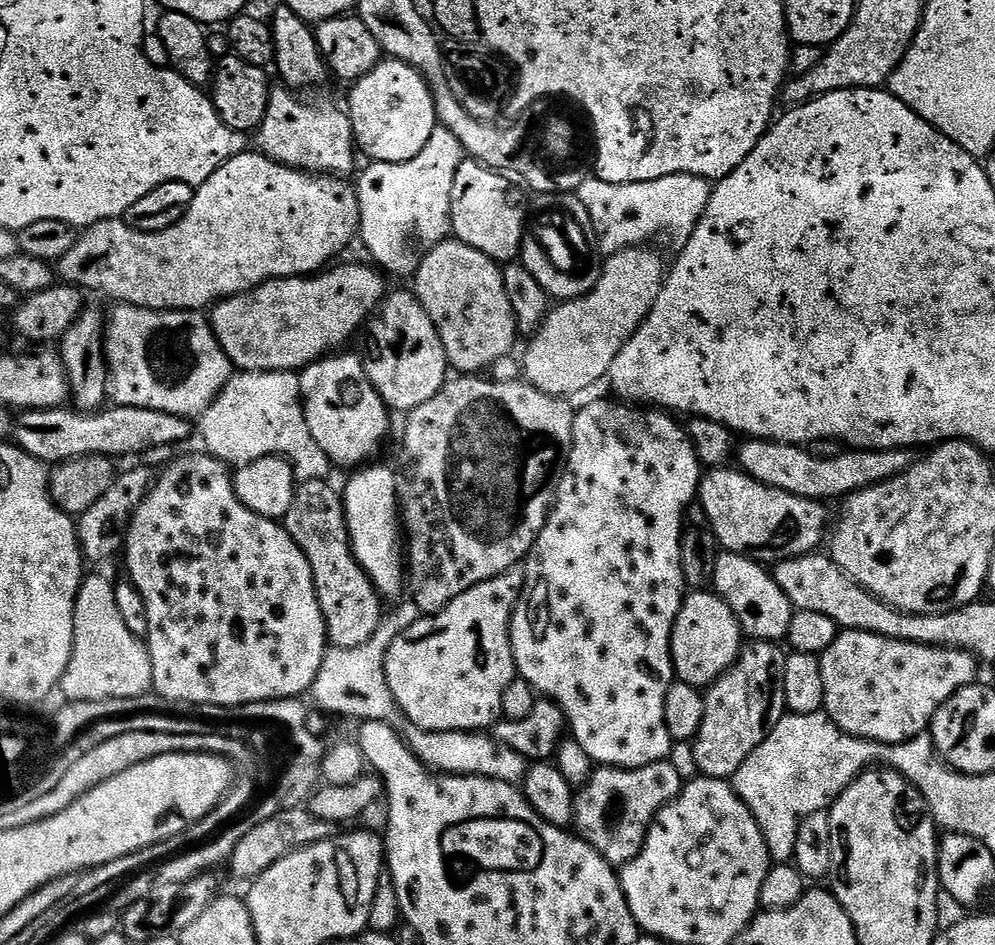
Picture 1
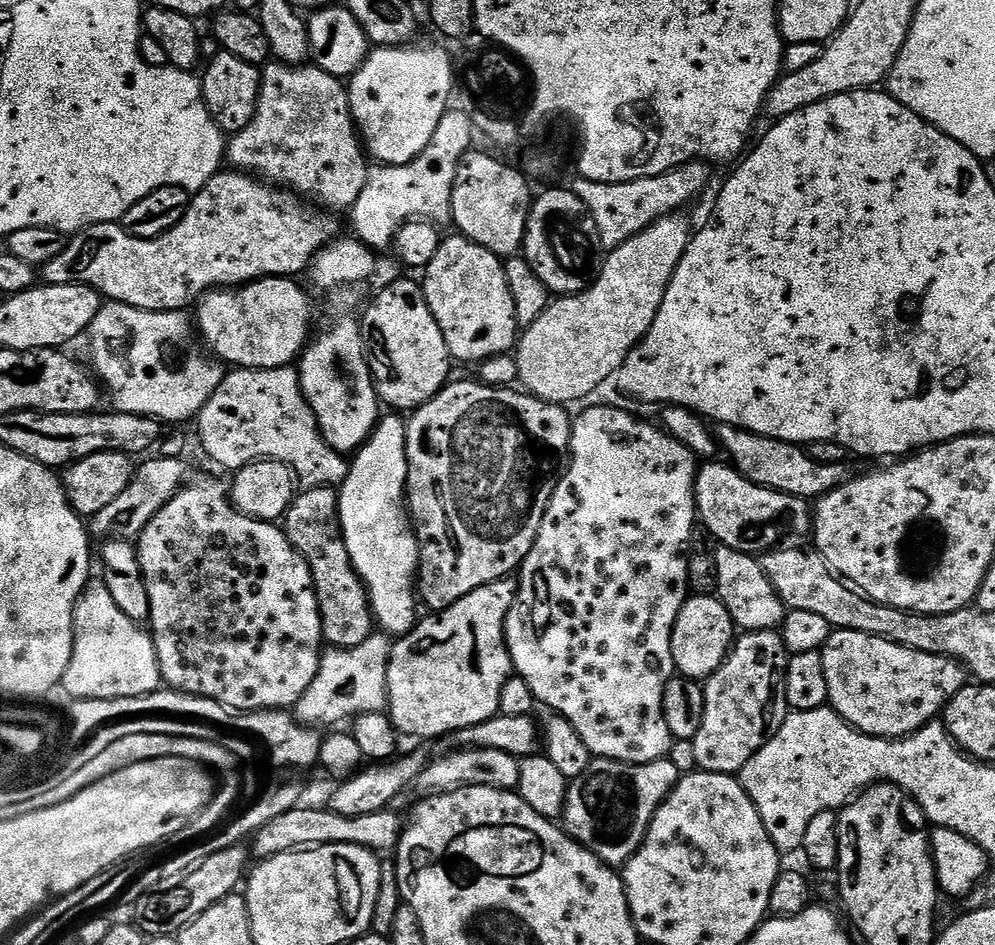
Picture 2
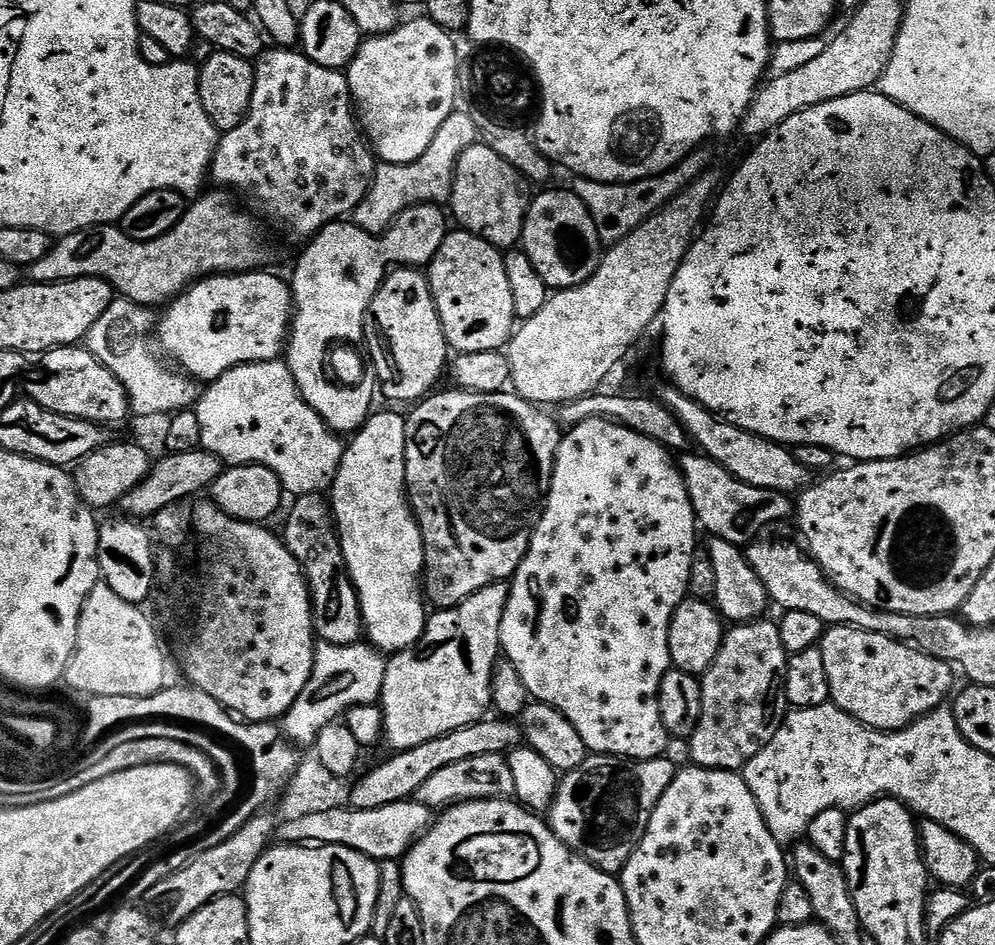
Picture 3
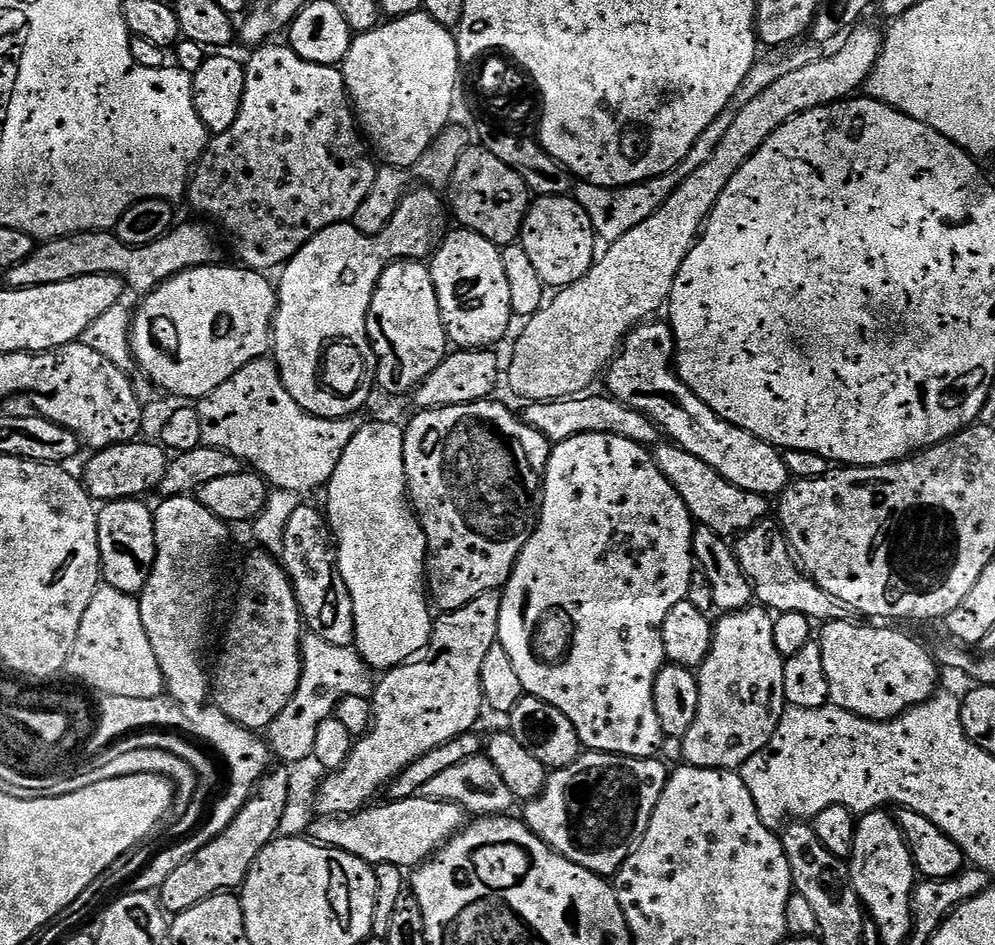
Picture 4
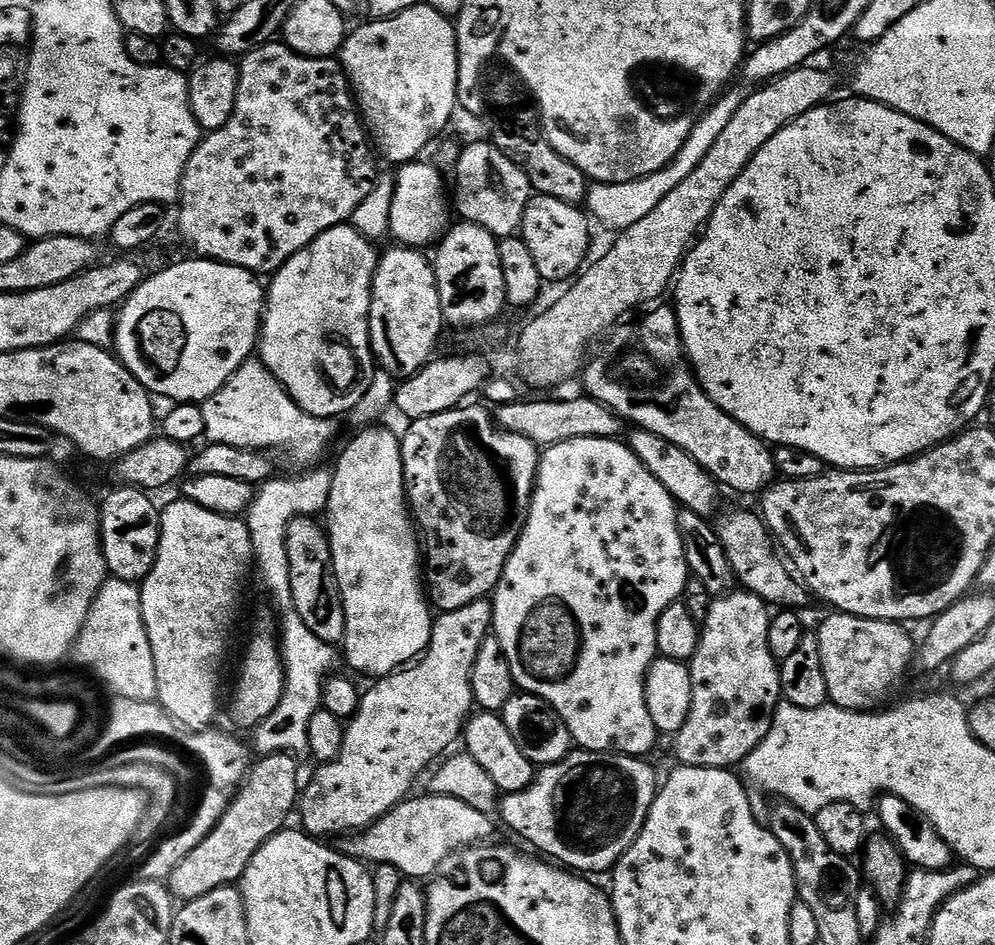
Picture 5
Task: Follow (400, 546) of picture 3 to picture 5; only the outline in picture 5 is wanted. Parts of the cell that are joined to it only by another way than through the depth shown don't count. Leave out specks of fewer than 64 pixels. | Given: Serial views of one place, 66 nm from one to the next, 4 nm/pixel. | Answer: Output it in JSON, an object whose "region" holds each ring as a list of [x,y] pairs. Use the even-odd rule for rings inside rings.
{"region":[[[369,426],[355,433],[356,437],[344,448],[336,468],[332,472],[332,485],[330,486],[330,498],[326,509],[326,531],[328,541],[332,547],[332,565],[336,571],[336,581],[342,594],[342,606],[346,614],[346,634],[342,641],[342,656],[348,659],[348,664],[356,672],[371,678],[383,678],[399,672],[401,668],[411,665],[413,661],[424,655],[428,650],[428,644],[432,640],[432,626],[434,612],[430,607],[430,601],[426,595],[425,585],[422,583],[422,544],[418,539],[417,529],[414,527],[414,517],[408,506],[408,494],[404,491],[404,463],[400,453],[401,437],[396,436],[384,426]]]}

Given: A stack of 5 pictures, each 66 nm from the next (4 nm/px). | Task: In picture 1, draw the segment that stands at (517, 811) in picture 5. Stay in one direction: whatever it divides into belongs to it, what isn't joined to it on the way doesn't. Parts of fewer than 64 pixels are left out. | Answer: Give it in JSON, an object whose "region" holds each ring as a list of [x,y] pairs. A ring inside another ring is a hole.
{"region":[[[669,762],[641,768],[597,767],[584,787],[575,793],[575,831],[581,840],[594,846],[608,864],[626,865],[640,855],[652,819],[680,793],[681,787],[678,771]]]}

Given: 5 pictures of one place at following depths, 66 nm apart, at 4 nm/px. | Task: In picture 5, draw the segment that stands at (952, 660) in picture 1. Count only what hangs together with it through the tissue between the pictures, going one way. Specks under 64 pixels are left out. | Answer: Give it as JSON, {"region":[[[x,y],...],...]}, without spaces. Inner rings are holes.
{"region":[[[846,612],[831,615],[815,633],[820,643],[829,701],[851,712],[866,712],[887,705],[892,691],[914,664],[914,644],[912,648],[912,640],[904,629],[907,627],[891,620],[863,620]]]}

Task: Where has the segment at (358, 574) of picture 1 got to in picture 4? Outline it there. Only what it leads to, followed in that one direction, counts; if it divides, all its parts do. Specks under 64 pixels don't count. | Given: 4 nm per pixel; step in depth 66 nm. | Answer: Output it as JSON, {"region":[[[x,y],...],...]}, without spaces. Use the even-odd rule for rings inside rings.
{"region":[[[301,502],[298,510],[290,514],[290,522],[286,522],[282,546],[284,571],[292,580],[303,627],[311,635],[322,638],[322,642],[343,648],[353,647],[356,639],[354,606],[350,602],[350,590],[346,590],[346,582],[342,582],[336,537],[328,525],[327,515],[314,505]]]}

